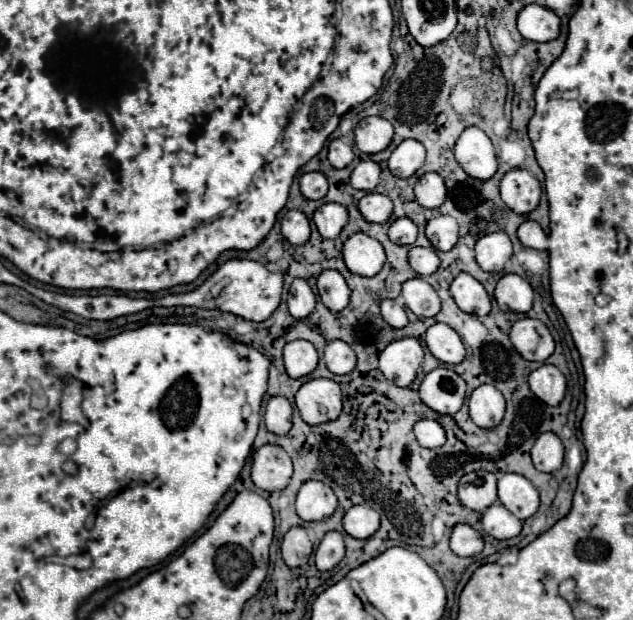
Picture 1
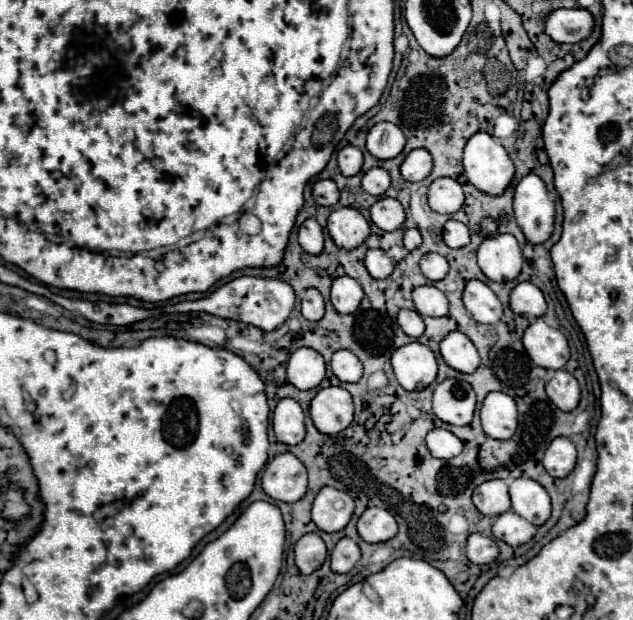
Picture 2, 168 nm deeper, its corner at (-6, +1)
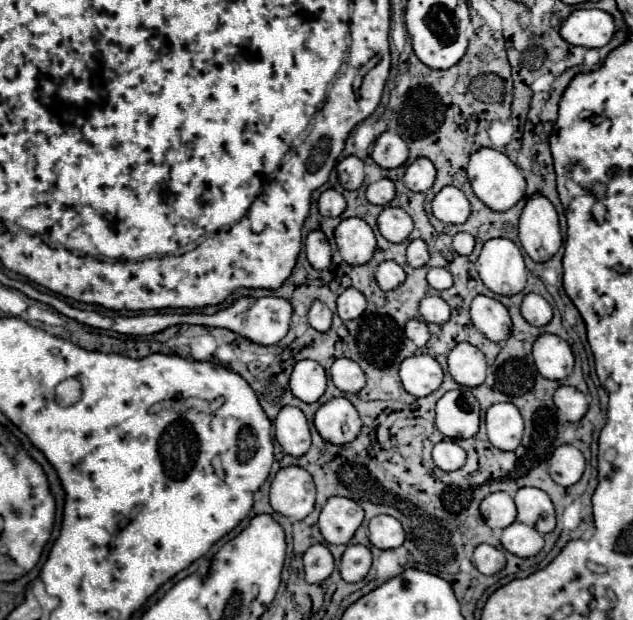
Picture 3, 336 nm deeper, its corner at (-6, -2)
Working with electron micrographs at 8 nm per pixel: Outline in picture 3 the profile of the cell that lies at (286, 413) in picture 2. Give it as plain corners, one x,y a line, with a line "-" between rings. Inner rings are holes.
283,406
275,420
275,438
283,452
291,456
303,456
311,446
309,422
305,414
295,406

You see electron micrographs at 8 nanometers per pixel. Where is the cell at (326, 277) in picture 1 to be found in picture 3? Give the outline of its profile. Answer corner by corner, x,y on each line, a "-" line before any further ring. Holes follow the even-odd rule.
347,288
339,298
337,298
337,314
341,320
353,320
357,316
363,314
367,306
365,296
355,290
355,288

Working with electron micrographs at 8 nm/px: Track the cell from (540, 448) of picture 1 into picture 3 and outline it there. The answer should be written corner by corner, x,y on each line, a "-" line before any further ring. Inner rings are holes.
563,444
563,446
555,448
555,452
551,456
549,476
557,484
573,486
581,478
583,470
585,470
585,458
583,458
583,454
575,446

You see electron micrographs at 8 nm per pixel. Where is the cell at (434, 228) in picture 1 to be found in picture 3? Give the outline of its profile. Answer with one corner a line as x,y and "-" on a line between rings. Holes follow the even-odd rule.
459,232
459,234
455,234
453,236
453,250
457,252
457,254
463,254
463,256
467,256
467,254
471,254
473,252
473,246
475,246
475,238
471,236
471,234
467,234
467,232

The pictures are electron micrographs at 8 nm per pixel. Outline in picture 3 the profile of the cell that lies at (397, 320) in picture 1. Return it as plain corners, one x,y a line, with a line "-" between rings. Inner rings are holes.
409,320
405,324
405,334
417,348
423,348
427,344
427,340
429,340
429,328
421,320

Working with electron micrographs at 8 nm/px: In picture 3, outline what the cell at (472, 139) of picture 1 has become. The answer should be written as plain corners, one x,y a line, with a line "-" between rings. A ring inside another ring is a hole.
479,148
471,154
469,164
467,164
467,176
473,186
475,196
483,204
487,204
491,210
499,210
499,212
509,210
525,194
525,180
521,176
519,168
503,152
497,152
493,148

